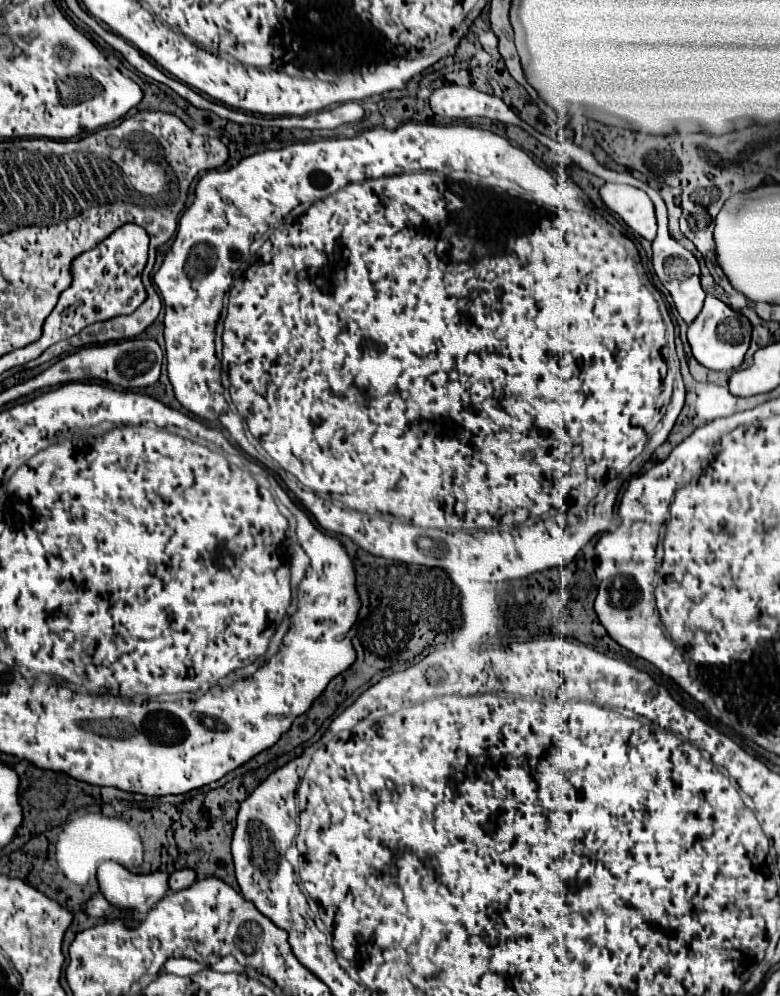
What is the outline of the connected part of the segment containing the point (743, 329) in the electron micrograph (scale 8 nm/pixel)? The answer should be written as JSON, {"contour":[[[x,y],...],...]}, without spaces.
{"contour":[[[706,296],[704,308],[698,318],[688,326],[688,344],[692,348],[692,356],[710,370],[736,370],[740,368],[744,354],[750,346],[750,322],[742,314],[734,312],[722,300],[714,296]]]}

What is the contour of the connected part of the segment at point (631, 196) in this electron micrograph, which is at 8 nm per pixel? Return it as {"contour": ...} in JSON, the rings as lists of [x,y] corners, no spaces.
{"contour":[[[604,184],[600,188],[602,202],[616,212],[634,232],[652,240],[656,234],[656,214],[646,192],[626,184]]]}

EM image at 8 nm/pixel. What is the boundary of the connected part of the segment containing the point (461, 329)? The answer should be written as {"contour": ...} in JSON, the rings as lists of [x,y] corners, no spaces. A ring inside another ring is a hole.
{"contour":[[[406,122],[406,124],[402,124],[402,126],[398,126],[398,128],[396,128],[396,130],[388,130],[388,128],[384,128],[384,126],[376,126],[376,128],[372,128],[372,130],[364,130],[364,132],[362,132],[362,134],[360,134],[360,136],[354,136],[354,138],[330,138],[330,140],[316,140],[316,142],[298,142],[298,144],[290,144],[290,146],[286,146],[286,148],[280,148],[280,150],[266,150],[266,152],[258,152],[258,154],[254,154],[254,156],[248,156],[248,158],[244,158],[244,160],[240,160],[240,162],[238,162],[238,164],[236,164],[236,166],[234,166],[234,168],[228,168],[228,170],[210,170],[210,172],[206,172],[206,174],[204,174],[204,176],[202,176],[202,178],[200,178],[200,180],[198,180],[198,184],[196,184],[196,190],[194,190],[194,202],[192,202],[192,204],[190,204],[190,206],[188,206],[188,208],[186,208],[186,210],[184,210],[184,214],[182,214],[182,218],[180,218],[180,222],[178,222],[178,232],[176,232],[176,240],[174,240],[174,244],[172,244],[172,248],[170,248],[170,252],[168,252],[168,254],[166,254],[166,258],[164,258],[164,262],[162,262],[162,266],[160,266],[160,270],[158,270],[158,272],[156,272],[156,274],[154,274],[154,282],[156,282],[156,286],[158,286],[158,288],[160,288],[160,292],[162,292],[162,300],[164,300],[164,312],[166,312],[166,316],[164,316],[164,342],[165,342],[165,351],[166,351],[166,359],[167,359],[167,374],[168,374],[168,378],[170,378],[170,382],[172,382],[172,386],[174,386],[174,394],[176,394],[176,398],[178,398],[178,402],[180,402],[180,404],[182,404],[182,406],[184,406],[184,408],[186,408],[186,410],[190,410],[190,412],[192,412],[192,414],[196,414],[196,417],[198,417],[198,418],[201,418],[201,419],[206,419],[206,420],[210,420],[210,422],[217,422],[217,423],[218,423],[218,424],[219,424],[219,425],[221,425],[221,426],[222,426],[222,427],[223,427],[223,428],[224,428],[224,429],[225,429],[225,430],[227,430],[227,432],[228,432],[228,434],[229,434],[229,435],[230,435],[230,437],[231,437],[231,438],[232,438],[232,440],[233,440],[233,441],[234,441],[234,442],[235,442],[235,443],[236,443],[236,444],[238,444],[238,446],[239,446],[239,448],[240,448],[240,449],[241,449],[241,450],[242,450],[242,451],[243,451],[243,452],[245,452],[245,453],[246,453],[246,454],[247,454],[247,455],[249,455],[249,456],[251,456],[251,457],[252,457],[252,459],[253,459],[253,460],[256,460],[256,461],[257,461],[257,462],[260,462],[260,463],[261,463],[261,464],[262,464],[262,465],[263,465],[263,466],[264,466],[264,467],[266,467],[266,466],[267,466],[267,468],[268,468],[268,469],[269,469],[269,470],[270,470],[270,471],[271,471],[271,472],[273,472],[273,473],[274,473],[274,470],[275,470],[275,473],[276,473],[276,474],[277,474],[277,475],[278,475],[278,476],[279,476],[279,477],[280,477],[280,479],[281,479],[281,480],[283,480],[283,482],[284,482],[284,484],[285,484],[285,486],[286,486],[286,487],[287,487],[287,488],[288,488],[288,490],[289,490],[289,492],[291,492],[291,493],[292,493],[292,494],[293,494],[293,495],[294,495],[294,496],[295,496],[295,498],[298,498],[298,500],[300,500],[300,502],[302,502],[302,504],[304,504],[304,506],[306,506],[306,508],[308,508],[308,510],[310,510],[310,512],[312,512],[312,514],[314,514],[314,518],[316,518],[316,522],[318,522],[318,524],[320,524],[320,526],[322,526],[322,528],[324,528],[324,530],[328,530],[328,532],[334,532],[334,534],[344,534],[344,536],[348,536],[348,538],[352,538],[352,540],[354,540],[354,542],[356,542],[356,544],[358,544],[358,546],[362,546],[362,548],[364,548],[364,550],[370,550],[370,554],[378,554],[378,556],[384,556],[384,558],[390,558],[390,560],[400,560],[400,562],[406,562],[406,564],[424,564],[424,566],[440,566],[440,568],[442,568],[442,566],[444,566],[444,564],[448,564],[448,566],[444,566],[444,568],[450,568],[450,570],[454,570],[454,572],[460,572],[460,574],[464,574],[464,576],[468,576],[468,578],[472,578],[472,580],[482,580],[482,582],[498,582],[498,580],[514,580],[514,578],[526,578],[526,576],[530,576],[530,574],[534,574],[534,572],[540,572],[540,570],[546,570],[546,568],[554,568],[554,566],[566,566],[566,564],[570,564],[570,562],[572,562],[572,558],[574,558],[574,556],[576,556],[576,554],[578,554],[578,552],[580,552],[580,550],[582,550],[582,548],[584,548],[584,546],[586,546],[586,544],[588,544],[588,540],[590,540],[590,538],[592,538],[592,536],[596,536],[596,534],[602,534],[602,532],[608,532],[608,530],[612,530],[612,528],[616,528],[616,522],[618,522],[618,518],[616,518],[616,516],[614,516],[614,504],[616,504],[616,492],[608,492],[608,494],[606,494],[606,496],[604,496],[604,498],[602,498],[602,500],[596,500],[596,498],[598,498],[598,494],[600,494],[600,492],[602,492],[602,490],[604,490],[604,486],[606,486],[606,482],[608,482],[608,480],[612,480],[612,478],[618,478],[618,476],[620,476],[620,472],[622,472],[622,470],[624,470],[624,468],[626,468],[626,466],[628,466],[628,464],[630,464],[630,462],[632,462],[632,460],[634,460],[634,458],[636,458],[636,456],[638,456],[638,454],[640,454],[640,452],[642,452],[642,450],[644,450],[644,446],[646,446],[646,448],[645,448],[645,451],[644,451],[644,453],[643,453],[643,456],[642,456],[642,459],[641,459],[641,458],[640,458],[640,461],[638,461],[638,462],[645,462],[645,461],[647,461],[647,460],[649,460],[649,459],[650,459],[650,458],[651,458],[651,456],[652,456],[652,454],[653,454],[653,453],[654,453],[654,451],[655,451],[655,450],[656,450],[656,449],[657,449],[657,448],[658,448],[658,447],[659,447],[659,446],[660,446],[660,445],[662,445],[662,444],[663,444],[663,443],[664,443],[664,442],[665,442],[665,441],[666,441],[666,440],[667,440],[667,438],[668,438],[668,436],[669,436],[669,434],[670,434],[670,432],[671,432],[671,430],[672,430],[672,426],[674,426],[674,425],[675,425],[675,423],[676,423],[676,421],[677,421],[677,418],[678,418],[678,416],[679,416],[679,414],[680,414],[680,412],[681,412],[681,410],[682,410],[682,408],[683,408],[683,406],[684,406],[684,404],[685,404],[685,395],[686,395],[686,389],[685,389],[685,385],[684,385],[684,383],[683,383],[683,381],[682,381],[682,380],[677,380],[677,379],[680,379],[680,378],[674,378],[674,379],[675,379],[675,380],[674,380],[674,384],[673,384],[673,388],[672,388],[672,386],[668,386],[668,382],[666,382],[666,378],[668,378],[668,364],[666,364],[666,355],[664,355],[664,350],[666,350],[666,346],[668,346],[668,340],[672,340],[672,347],[675,347],[675,342],[674,342],[674,339],[675,339],[675,337],[674,337],[674,324],[673,324],[673,323],[672,323],[672,321],[671,321],[671,318],[670,318],[670,316],[669,316],[669,310],[668,310],[668,306],[667,306],[667,303],[666,303],[666,301],[665,301],[665,299],[664,299],[664,297],[663,297],[663,295],[662,295],[662,293],[661,293],[661,292],[660,292],[660,291],[658,291],[658,290],[657,290],[657,289],[656,289],[656,288],[655,288],[655,287],[654,287],[654,286],[653,286],[653,284],[652,284],[652,283],[651,283],[651,281],[650,281],[650,278],[649,278],[649,277],[648,277],[648,274],[647,274],[647,272],[646,272],[646,270],[645,270],[645,269],[644,269],[644,268],[643,268],[643,265],[642,265],[642,263],[641,263],[641,260],[640,260],[640,256],[639,256],[639,252],[638,252],[638,251],[637,251],[637,248],[636,248],[636,246],[634,246],[634,248],[630,248],[630,252],[632,252],[632,256],[634,256],[634,262],[632,262],[632,258],[630,258],[630,256],[628,256],[628,252],[626,252],[626,248],[624,248],[624,246],[622,246],[622,244],[620,244],[620,240],[616,240],[616,236],[614,236],[614,232],[612,232],[612,228],[610,228],[610,226],[606,226],[606,224],[604,224],[604,222],[602,222],[602,220],[600,220],[600,222],[596,222],[596,218],[594,218],[594,216],[592,216],[592,214],[586,214],[586,212],[574,212],[574,210],[566,210],[566,206],[570,206],[570,202],[578,202],[578,200],[582,200],[582,199],[581,199],[581,198],[580,198],[580,197],[576,197],[576,196],[575,196],[575,190],[576,190],[576,189],[575,189],[575,188],[574,188],[574,185],[576,185],[576,184],[575,184],[575,183],[574,183],[574,182],[573,182],[573,181],[572,181],[572,179],[571,179],[571,178],[570,178],[570,176],[568,176],[568,173],[567,173],[567,170],[566,170],[566,169],[567,169],[567,168],[559,168],[559,178],[558,178],[558,179],[557,179],[557,178],[556,178],[556,177],[555,177],[555,176],[554,176],[554,175],[552,175],[552,174],[551,174],[551,172],[550,172],[550,171],[549,171],[549,170],[548,170],[548,169],[547,169],[547,168],[545,168],[545,167],[541,167],[541,166],[540,166],[540,165],[539,165],[539,164],[537,164],[537,163],[535,163],[535,162],[534,162],[534,161],[533,161],[533,160],[532,160],[532,158],[531,158],[531,156],[529,156],[529,155],[528,155],[528,154],[526,154],[526,152],[524,152],[524,150],[523,150],[523,149],[521,149],[521,148],[520,148],[520,147],[517,147],[517,146],[514,146],[514,145],[512,145],[512,144],[511,144],[511,143],[510,143],[510,142],[509,142],[509,140],[506,140],[506,137],[505,137],[505,136],[503,136],[503,135],[498,135],[498,134],[497,134],[497,133],[495,133],[495,132],[492,132],[492,131],[490,131],[490,130],[486,130],[486,129],[482,129],[482,128],[478,128],[478,127],[475,127],[475,126],[466,126],[466,124],[464,124],[464,123],[462,123],[462,124],[458,124],[458,125],[438,125],[438,124],[416,124],[416,122]],[[228,290],[230,290],[230,302],[228,302],[228,307],[227,307],[227,309],[228,309],[228,310],[227,310],[227,315],[226,315],[226,317],[225,317],[225,319],[224,319],[224,331],[223,331],[223,335],[222,335],[222,342],[223,342],[223,352],[222,352],[222,360],[218,360],[218,358],[216,358],[216,350],[214,350],[214,330],[216,330],[216,324],[218,324],[218,318],[220,318],[220,312],[222,312],[222,306],[224,306],[224,294],[226,294],[226,292],[228,292]],[[223,371],[226,371],[226,372],[228,372],[228,378],[229,378],[229,380],[230,380],[230,387],[229,387],[229,389],[228,389],[228,392],[229,392],[229,396],[230,396],[230,400],[229,400],[229,401],[230,401],[230,402],[228,402],[228,401],[227,401],[227,399],[226,399],[226,398],[225,398],[225,397],[224,397],[224,386],[222,386],[222,380],[220,380],[220,376],[222,376],[222,372],[223,372]]]}

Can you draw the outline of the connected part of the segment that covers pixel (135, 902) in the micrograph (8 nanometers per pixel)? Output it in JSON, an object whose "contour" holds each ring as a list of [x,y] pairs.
{"contour":[[[102,862],[98,866],[98,886],[104,898],[120,908],[128,910],[134,918],[138,914],[148,914],[156,902],[164,898],[168,874],[132,874],[114,862]]]}

